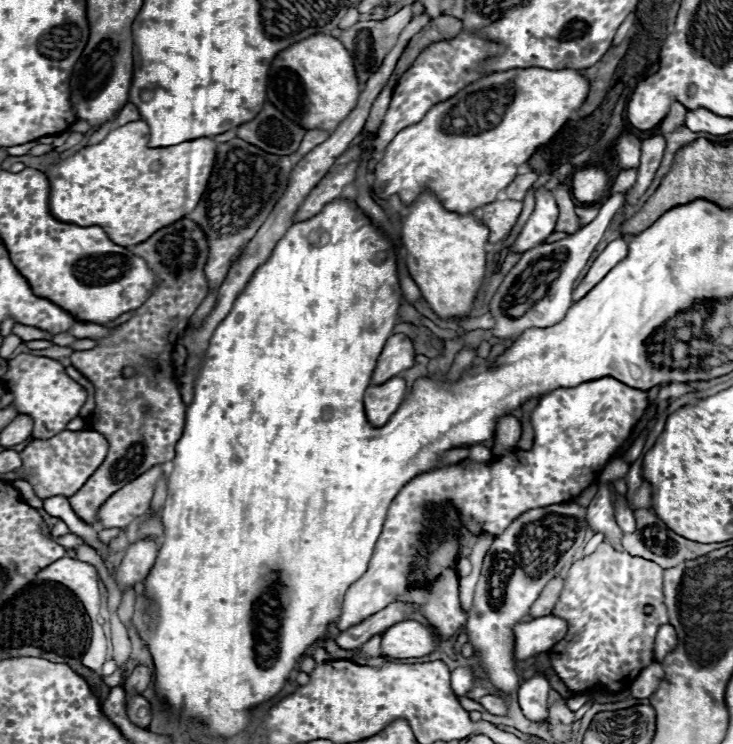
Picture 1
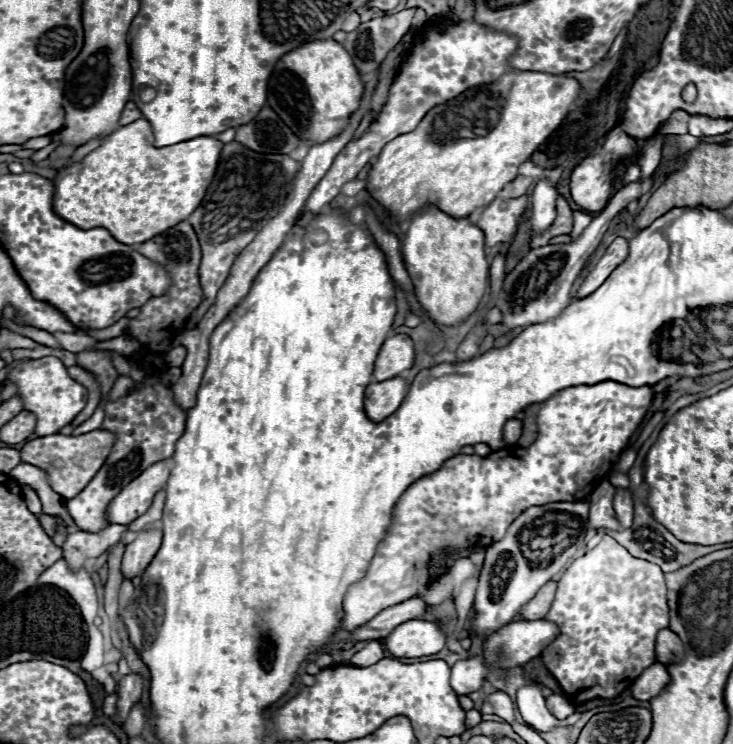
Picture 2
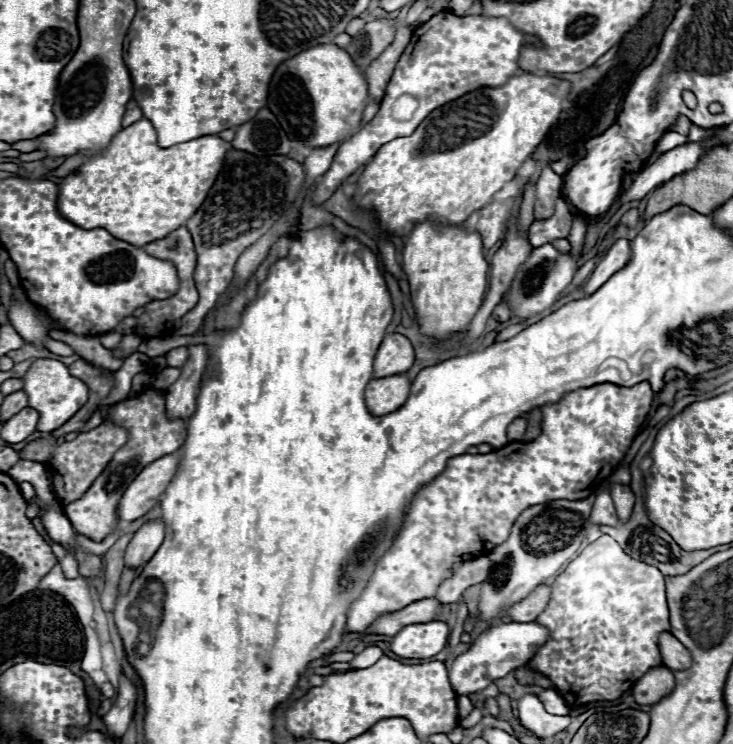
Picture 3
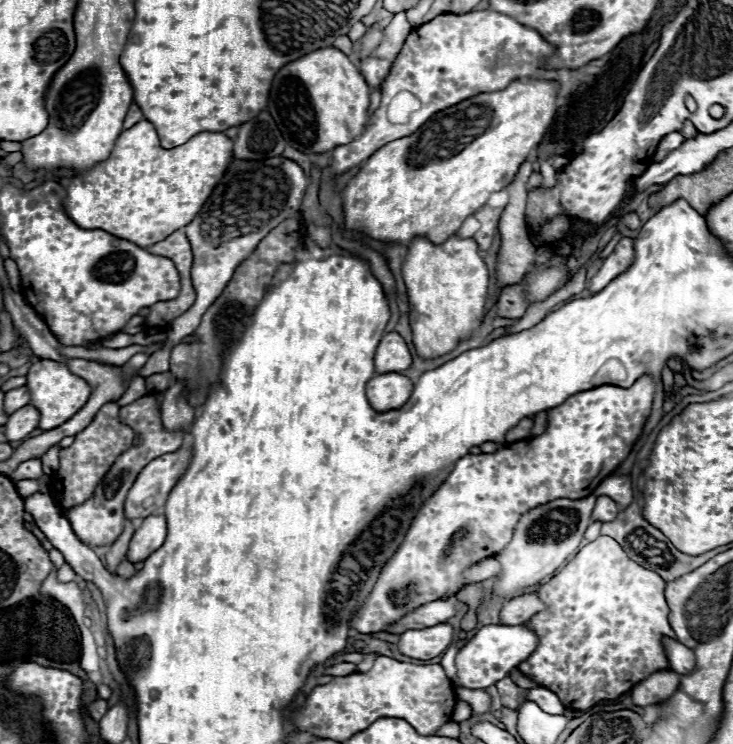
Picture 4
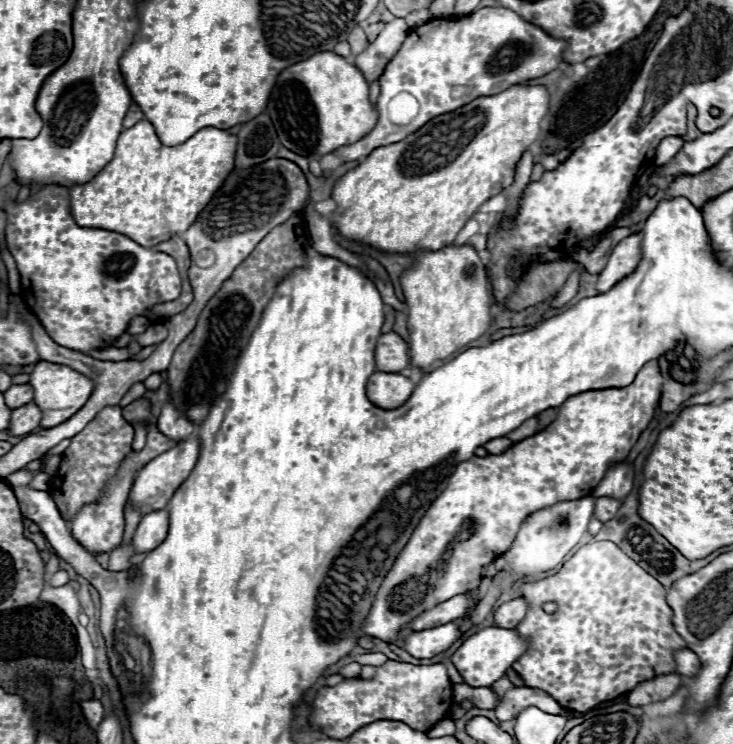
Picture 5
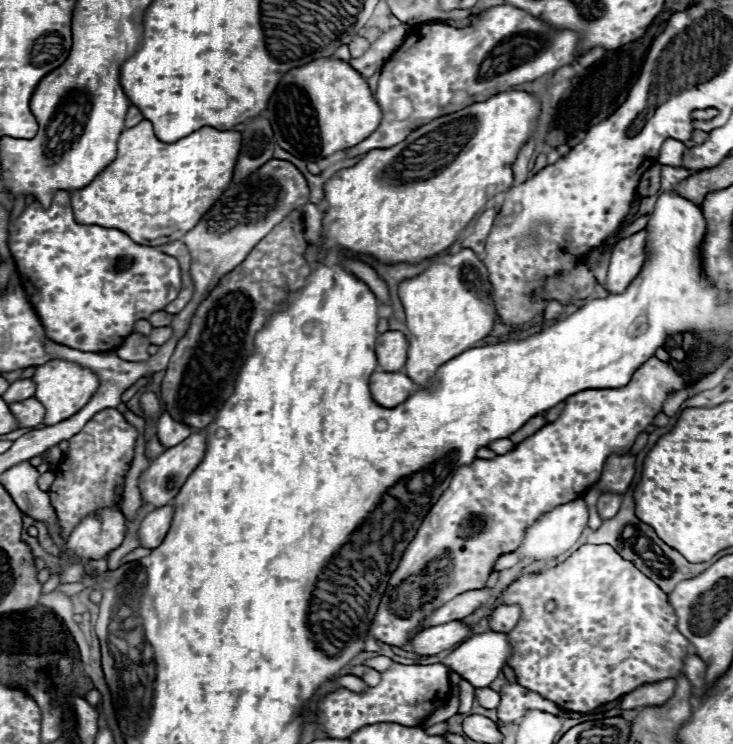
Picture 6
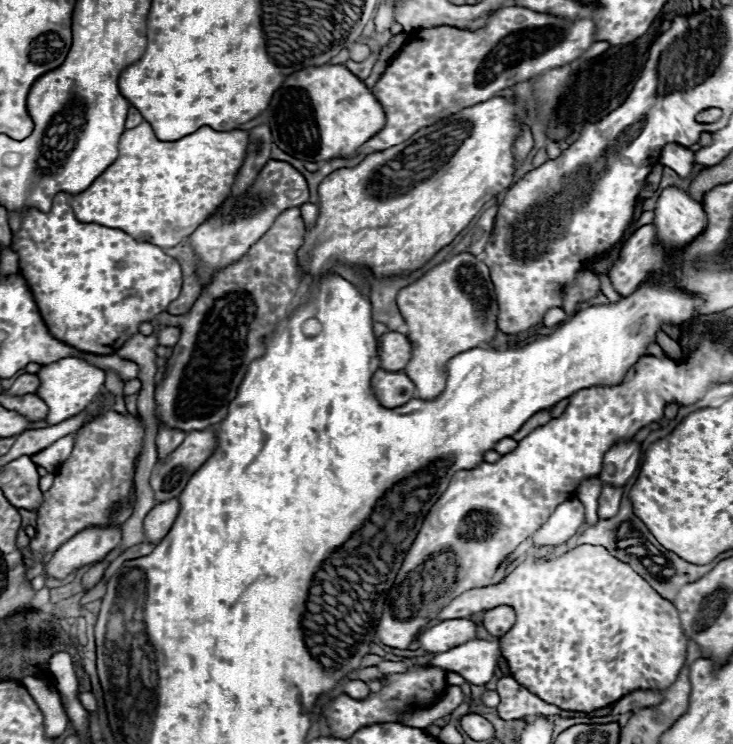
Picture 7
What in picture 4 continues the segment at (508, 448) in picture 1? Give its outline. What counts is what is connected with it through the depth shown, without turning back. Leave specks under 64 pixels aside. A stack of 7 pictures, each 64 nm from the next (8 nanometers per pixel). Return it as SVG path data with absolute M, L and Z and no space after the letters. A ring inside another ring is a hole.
M524 418L518 426L514 426L508 434L506 434L506 442L518 442L530 436L530 428L532 428L532 418Z

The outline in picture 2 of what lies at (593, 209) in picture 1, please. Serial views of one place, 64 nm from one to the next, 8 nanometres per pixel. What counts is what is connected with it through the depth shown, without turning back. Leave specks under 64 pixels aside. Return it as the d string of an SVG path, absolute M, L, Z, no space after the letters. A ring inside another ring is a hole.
M576 210L574 212L574 228L570 232L570 238L578 238L582 234L582 230L592 222L592 214L590 212L582 212L582 210Z

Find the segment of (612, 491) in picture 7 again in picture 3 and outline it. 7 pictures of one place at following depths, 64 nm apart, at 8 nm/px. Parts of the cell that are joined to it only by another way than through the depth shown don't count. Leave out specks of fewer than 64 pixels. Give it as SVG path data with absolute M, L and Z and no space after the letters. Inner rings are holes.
M600 492L596 496L596 502L594 502L594 508L592 508L592 514L590 514L590 522L592 524L606 524L606 526L618 524L616 506L614 506L608 492Z

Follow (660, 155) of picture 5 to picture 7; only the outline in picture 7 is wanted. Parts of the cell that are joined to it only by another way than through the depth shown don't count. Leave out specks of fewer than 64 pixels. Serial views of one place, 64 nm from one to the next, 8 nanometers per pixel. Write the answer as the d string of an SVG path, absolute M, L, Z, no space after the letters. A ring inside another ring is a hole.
M668 144L662 150L660 162L668 168L672 168L680 178L688 178L690 170L694 166L694 152L690 148L684 148L680 144Z

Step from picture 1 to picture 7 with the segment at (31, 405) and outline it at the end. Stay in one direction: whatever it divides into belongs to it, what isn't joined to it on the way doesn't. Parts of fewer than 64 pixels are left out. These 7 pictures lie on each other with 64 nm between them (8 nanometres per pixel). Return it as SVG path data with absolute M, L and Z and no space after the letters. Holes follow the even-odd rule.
M62 358L54 364L42 366L38 372L40 378L40 388L38 388L38 396L48 404L50 412L46 416L48 424L60 424L76 414L80 414L82 410L86 410L86 406L102 392L104 386L104 372L98 370L96 366L90 366L88 362L80 360L80 358Z

